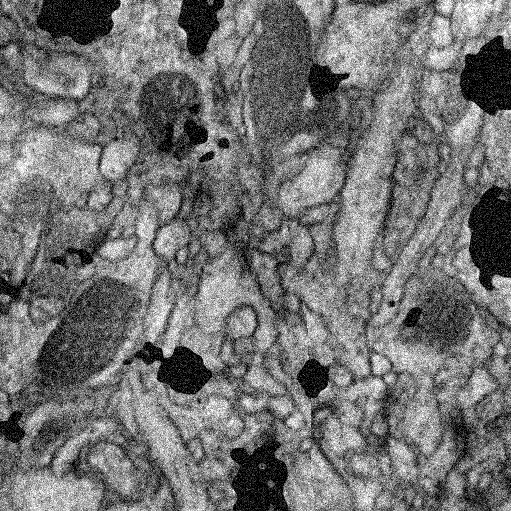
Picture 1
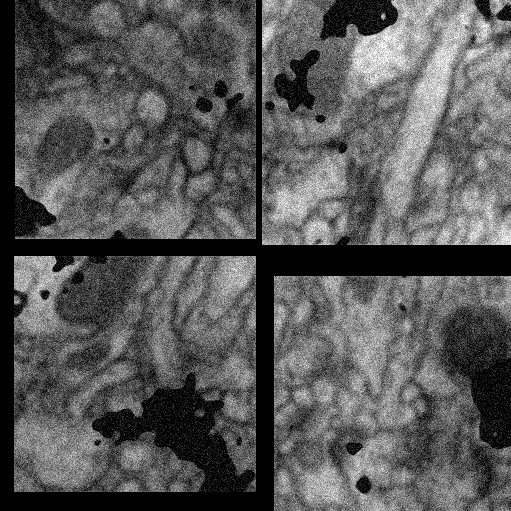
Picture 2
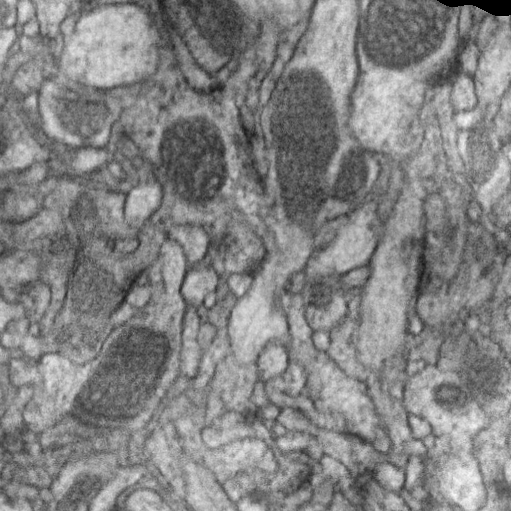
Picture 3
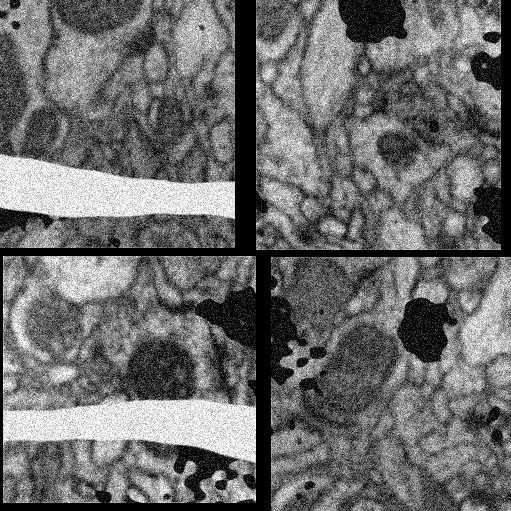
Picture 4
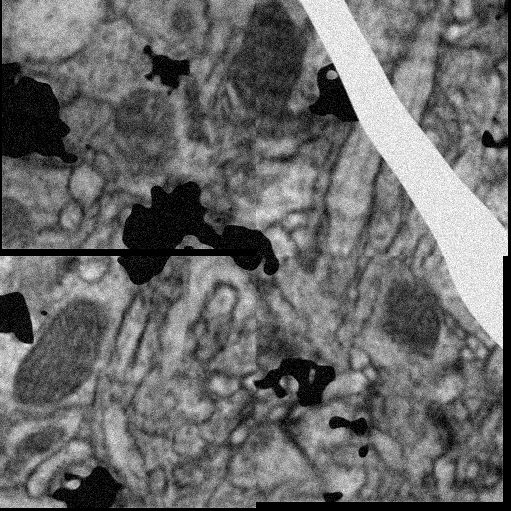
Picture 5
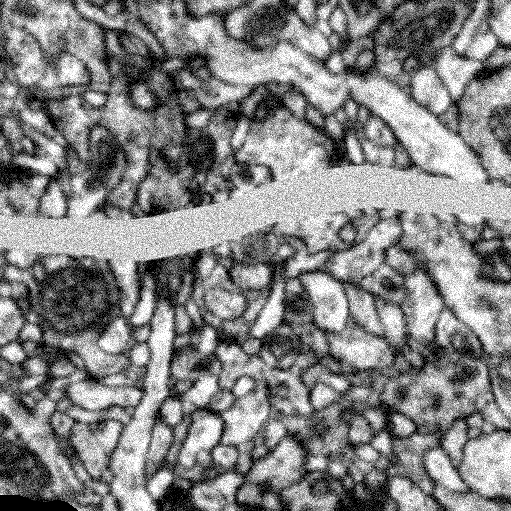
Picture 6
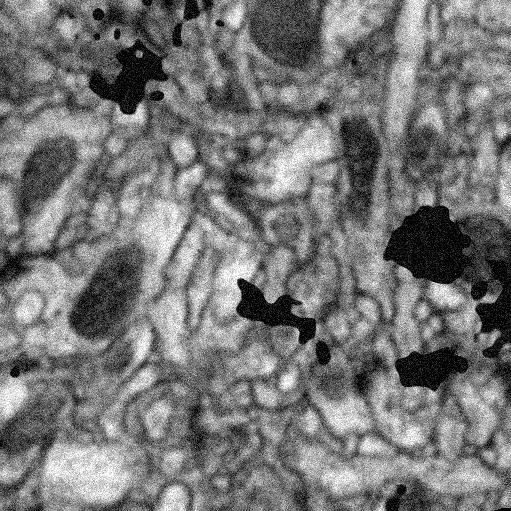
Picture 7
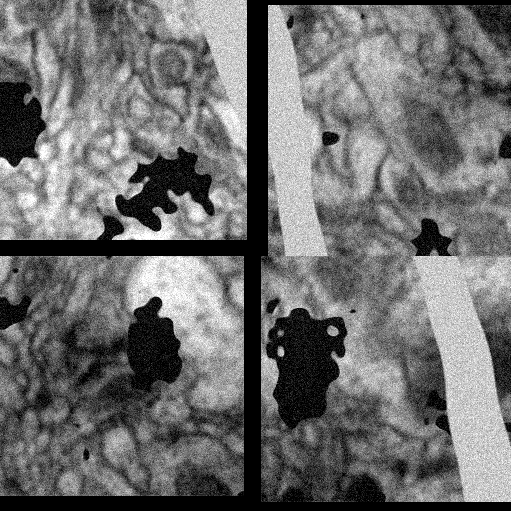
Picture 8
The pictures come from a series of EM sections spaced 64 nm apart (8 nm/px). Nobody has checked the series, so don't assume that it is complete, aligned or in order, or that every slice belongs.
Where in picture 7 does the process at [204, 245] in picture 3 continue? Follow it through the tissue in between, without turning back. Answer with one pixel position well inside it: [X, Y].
[184, 152]

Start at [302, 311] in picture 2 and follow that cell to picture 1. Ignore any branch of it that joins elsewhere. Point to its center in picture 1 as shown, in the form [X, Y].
[227, 283]

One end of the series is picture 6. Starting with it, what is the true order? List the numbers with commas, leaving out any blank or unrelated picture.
6, 8, 7, 2, 5, 1, 3, 4

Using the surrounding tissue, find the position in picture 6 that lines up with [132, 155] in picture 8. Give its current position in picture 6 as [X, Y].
[220, 348]

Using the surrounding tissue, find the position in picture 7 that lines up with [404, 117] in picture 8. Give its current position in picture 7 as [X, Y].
[130, 280]

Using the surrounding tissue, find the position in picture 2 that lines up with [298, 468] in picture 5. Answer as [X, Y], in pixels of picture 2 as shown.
[343, 495]

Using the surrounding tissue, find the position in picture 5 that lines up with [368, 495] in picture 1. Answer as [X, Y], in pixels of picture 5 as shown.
[353, 486]

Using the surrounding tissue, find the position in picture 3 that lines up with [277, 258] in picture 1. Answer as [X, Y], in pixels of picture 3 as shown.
[305, 298]

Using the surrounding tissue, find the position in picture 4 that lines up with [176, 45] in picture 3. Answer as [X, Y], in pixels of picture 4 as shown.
[150, 261]

